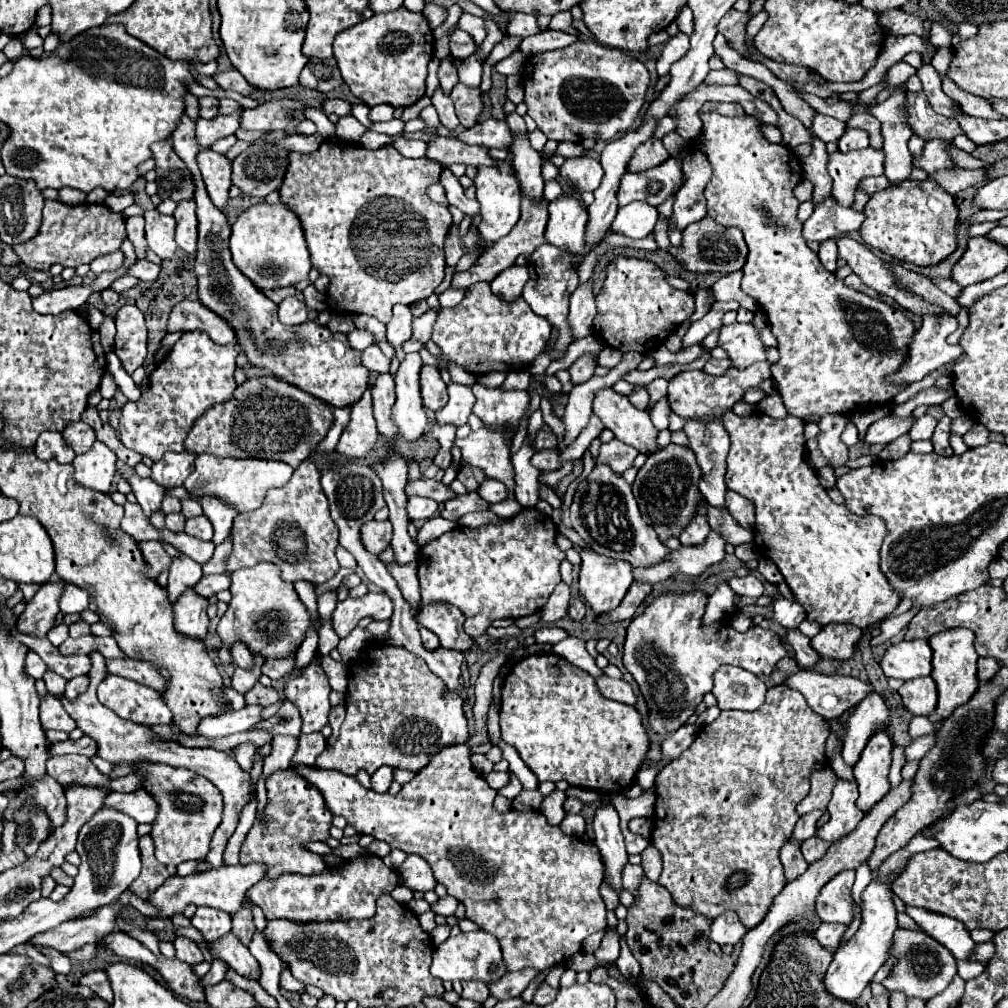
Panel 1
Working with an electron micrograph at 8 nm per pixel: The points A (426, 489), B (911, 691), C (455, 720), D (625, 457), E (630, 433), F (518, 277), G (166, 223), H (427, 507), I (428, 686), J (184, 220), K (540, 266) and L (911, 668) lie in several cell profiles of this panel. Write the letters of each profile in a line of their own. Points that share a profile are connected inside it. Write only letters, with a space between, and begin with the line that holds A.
A
B
C I
D
E
F
G
H
J
K
L

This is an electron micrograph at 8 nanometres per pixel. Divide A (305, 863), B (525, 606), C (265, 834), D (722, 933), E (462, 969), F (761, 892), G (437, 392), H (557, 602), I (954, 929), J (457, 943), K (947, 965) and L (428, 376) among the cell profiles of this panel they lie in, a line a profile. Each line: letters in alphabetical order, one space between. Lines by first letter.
A C
B
D
E J
F
G L
H
I
K

